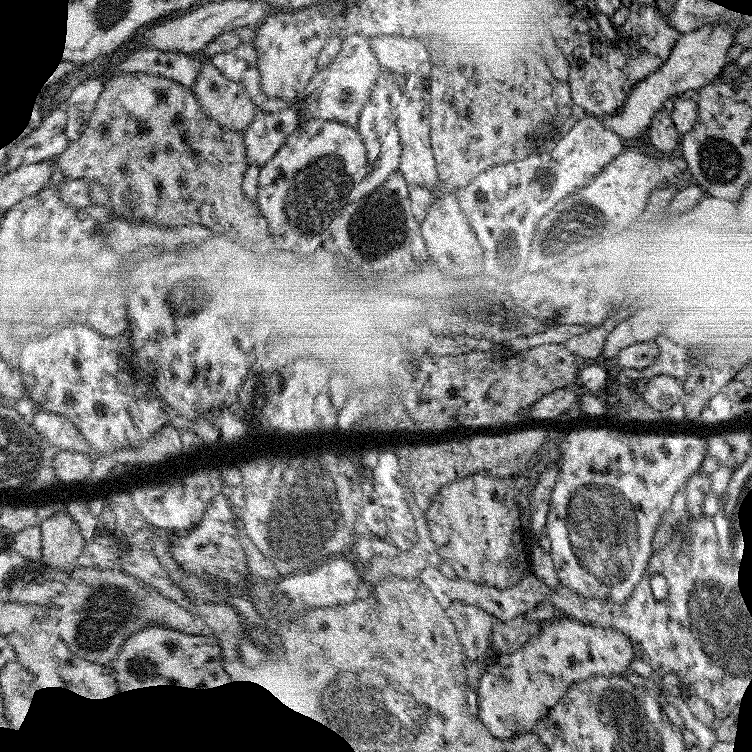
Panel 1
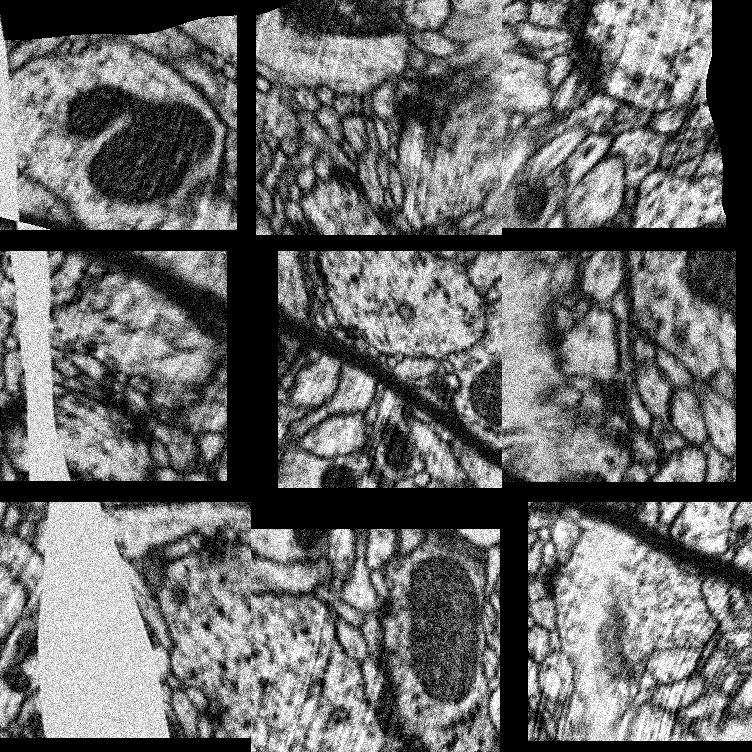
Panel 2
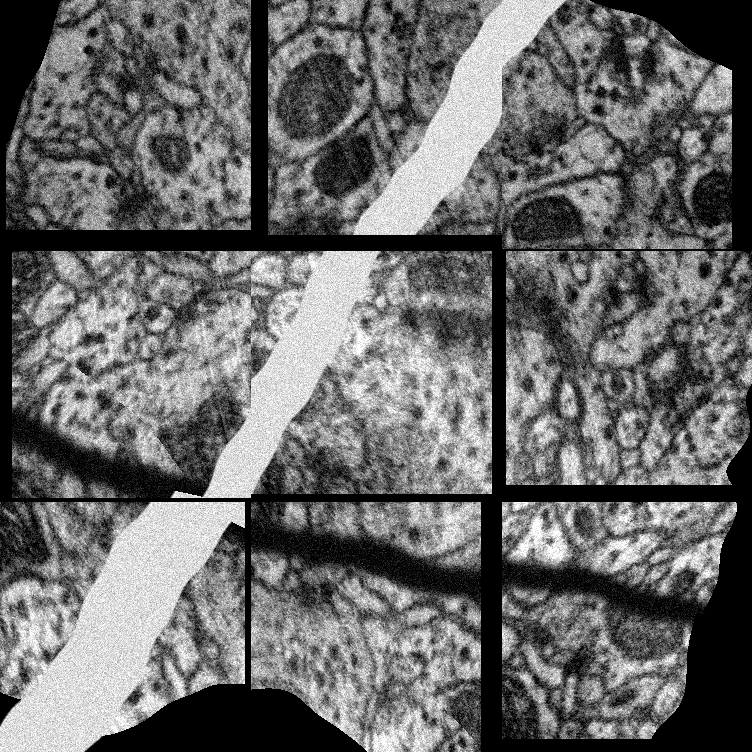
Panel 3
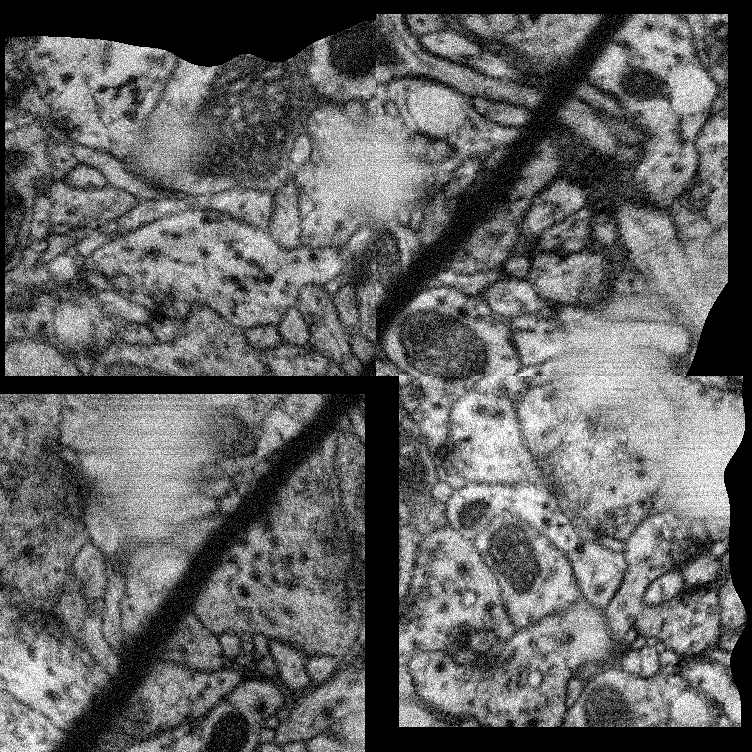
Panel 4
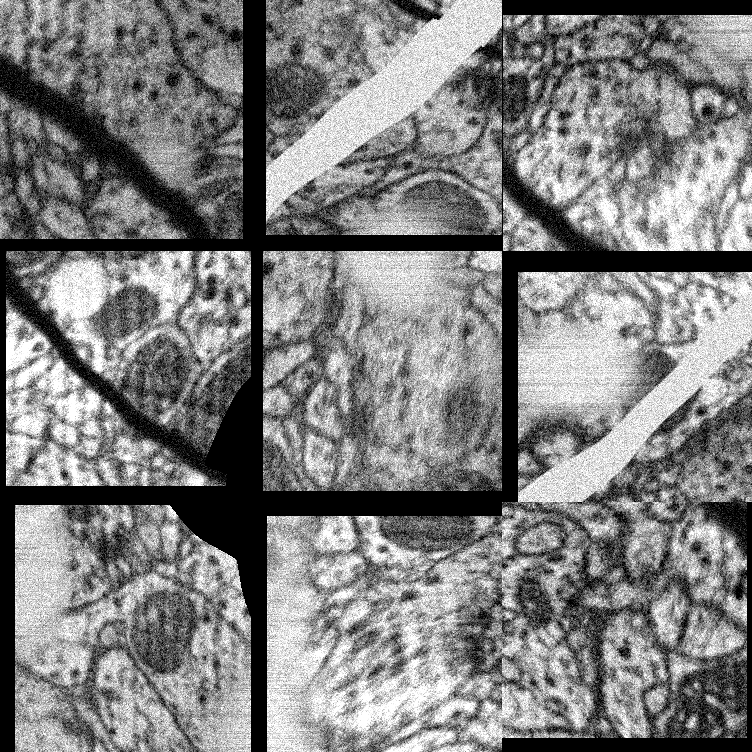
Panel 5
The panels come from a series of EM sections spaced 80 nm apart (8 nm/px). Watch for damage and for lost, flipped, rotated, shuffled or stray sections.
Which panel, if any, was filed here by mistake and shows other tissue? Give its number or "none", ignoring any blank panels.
2

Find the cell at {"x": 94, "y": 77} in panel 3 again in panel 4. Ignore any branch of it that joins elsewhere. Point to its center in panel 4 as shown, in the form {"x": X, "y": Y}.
{"x": 387, "y": 267}

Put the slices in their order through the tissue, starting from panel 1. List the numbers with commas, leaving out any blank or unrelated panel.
1, 3, 4, 5

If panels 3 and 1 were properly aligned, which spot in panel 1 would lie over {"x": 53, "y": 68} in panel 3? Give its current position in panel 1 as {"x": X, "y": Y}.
{"x": 17, "y": 243}

